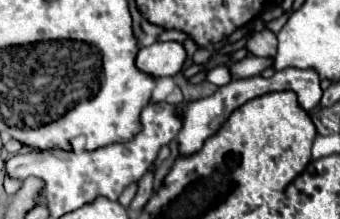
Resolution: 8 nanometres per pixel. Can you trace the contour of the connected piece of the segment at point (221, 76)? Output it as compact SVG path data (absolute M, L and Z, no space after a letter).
M217 66L207 74L207 80L217 84L217 86L225 86L227 82L233 80L233 76L231 76L231 70L227 66Z

